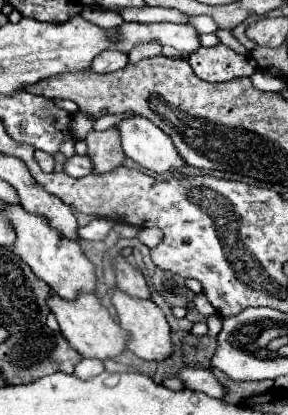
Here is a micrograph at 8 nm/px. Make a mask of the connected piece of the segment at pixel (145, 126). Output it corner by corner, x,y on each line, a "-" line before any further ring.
134,116
118,122
116,126
120,130
124,154
138,162
142,168
164,174
176,172
186,166
176,146
172,144
172,138
150,120

